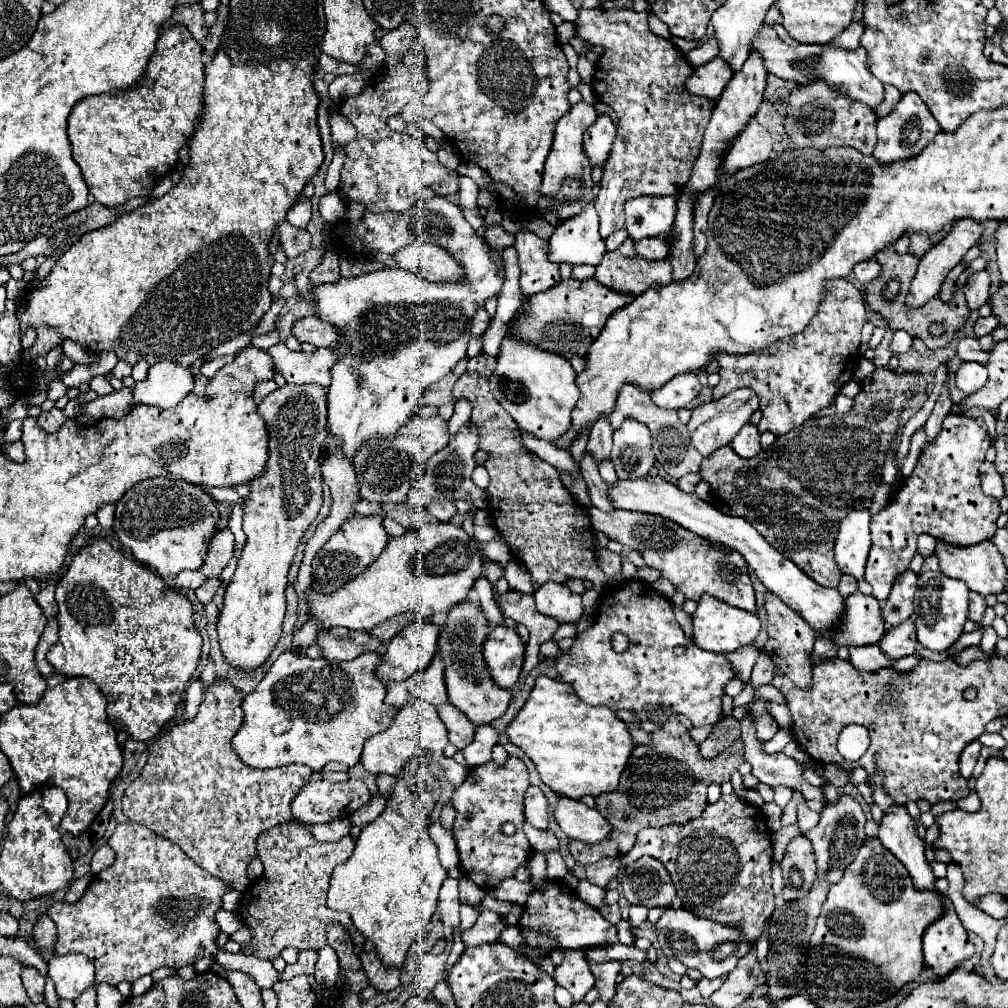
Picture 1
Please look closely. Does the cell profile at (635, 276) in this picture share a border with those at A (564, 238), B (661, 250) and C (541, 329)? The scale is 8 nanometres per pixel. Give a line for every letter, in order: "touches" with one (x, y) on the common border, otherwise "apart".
A: touches (601, 258)
B: touches (646, 258)
C: touches (611, 289)

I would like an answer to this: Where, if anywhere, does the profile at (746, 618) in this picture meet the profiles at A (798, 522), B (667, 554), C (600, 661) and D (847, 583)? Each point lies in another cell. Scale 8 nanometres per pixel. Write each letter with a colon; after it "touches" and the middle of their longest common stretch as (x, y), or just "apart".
A: apart
B: touches (726, 602)
C: touches (708, 650)
D: apart

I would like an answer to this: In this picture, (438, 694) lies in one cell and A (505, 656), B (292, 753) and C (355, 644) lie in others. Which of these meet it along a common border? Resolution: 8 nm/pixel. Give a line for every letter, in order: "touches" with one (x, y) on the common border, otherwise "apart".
A: apart
B: touches (385, 697)
C: apart

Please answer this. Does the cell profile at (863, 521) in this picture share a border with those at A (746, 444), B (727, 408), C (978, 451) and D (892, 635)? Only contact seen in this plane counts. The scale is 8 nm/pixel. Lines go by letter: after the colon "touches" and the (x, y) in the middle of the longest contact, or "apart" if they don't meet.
A: apart
B: apart
C: touches (870, 548)
D: apart

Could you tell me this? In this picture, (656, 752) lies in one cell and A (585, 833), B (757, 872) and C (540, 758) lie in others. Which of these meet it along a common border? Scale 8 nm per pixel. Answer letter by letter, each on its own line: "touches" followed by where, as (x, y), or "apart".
A: touches (604, 838)
B: touches (662, 826)
C: touches (621, 774)

